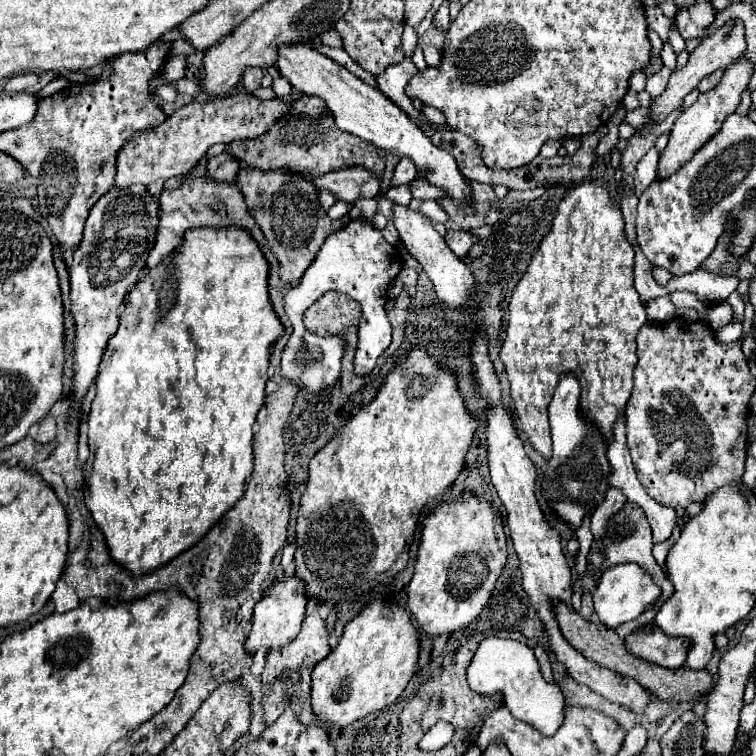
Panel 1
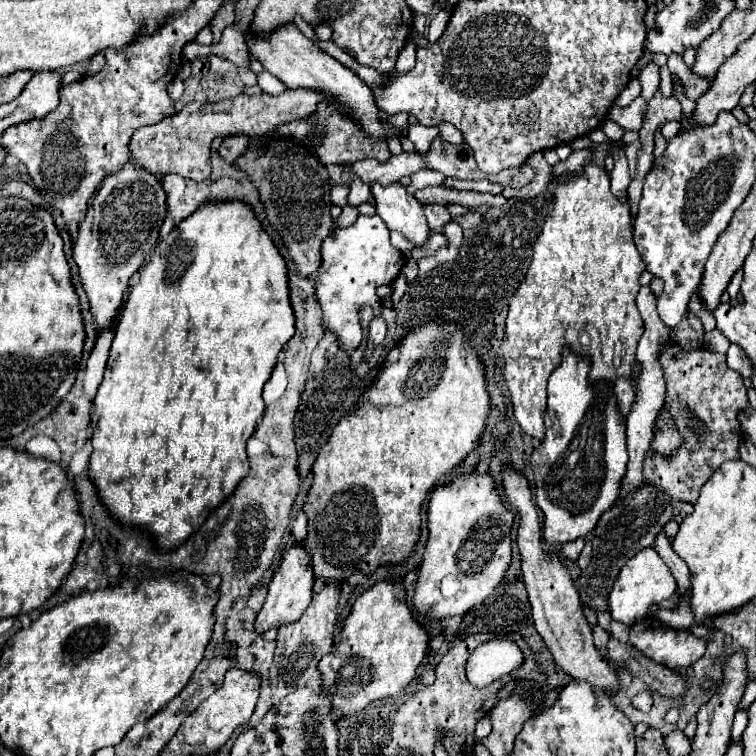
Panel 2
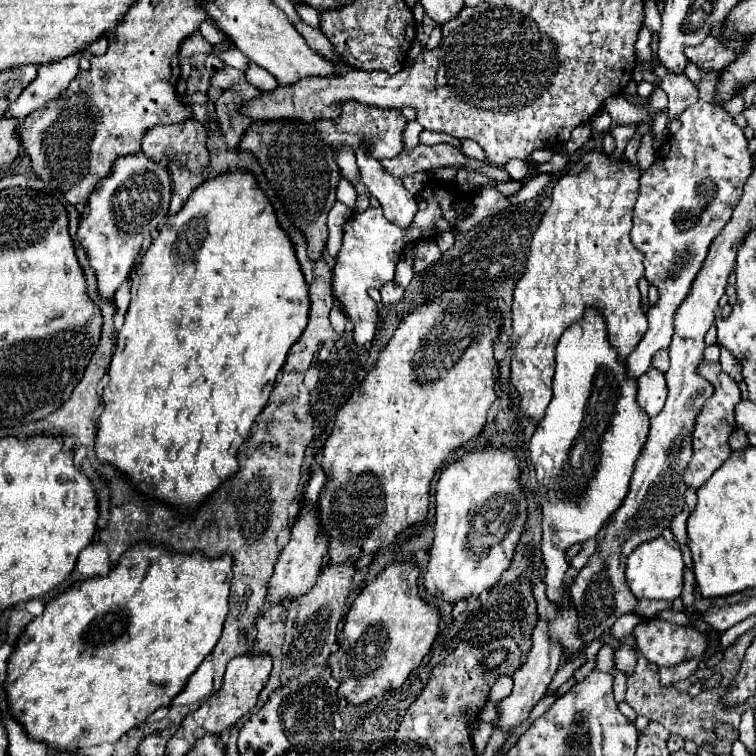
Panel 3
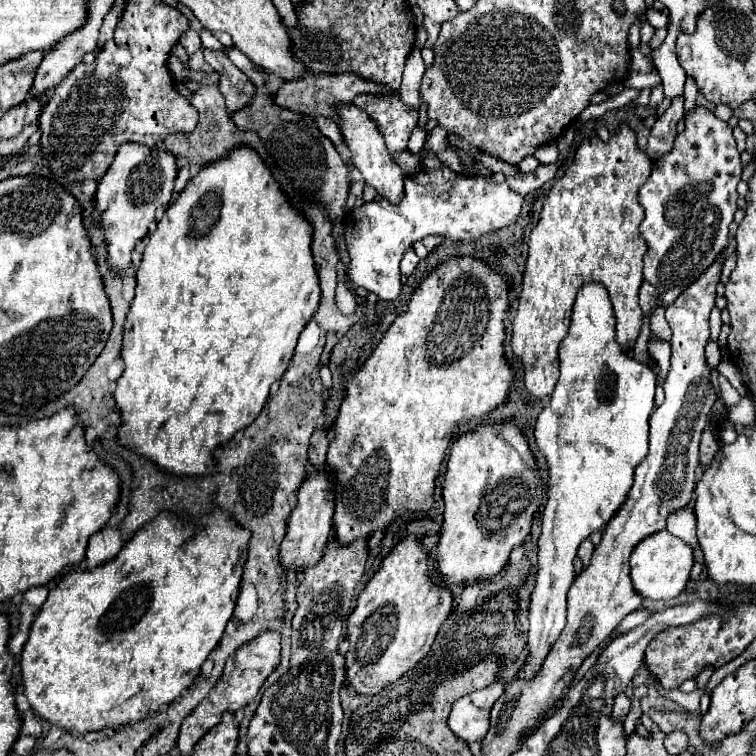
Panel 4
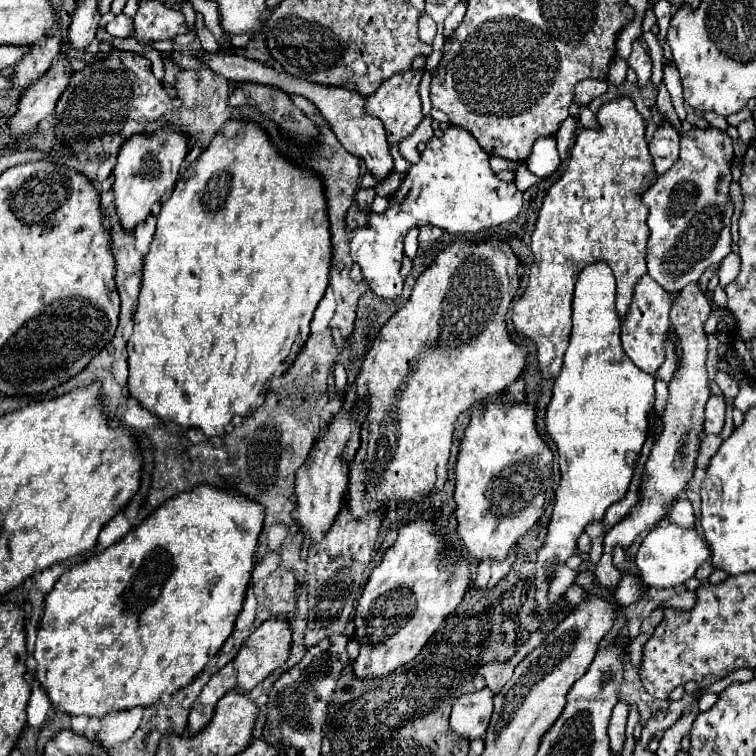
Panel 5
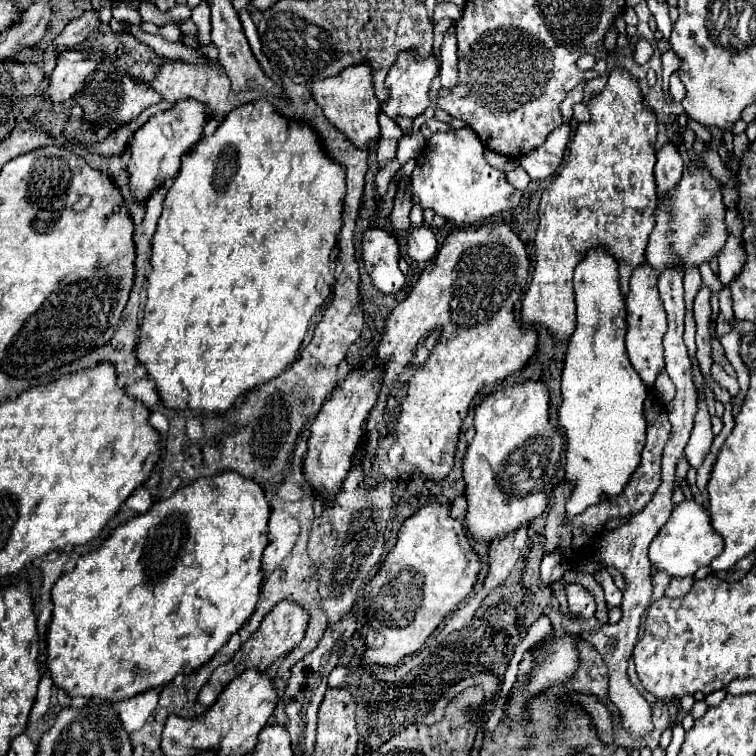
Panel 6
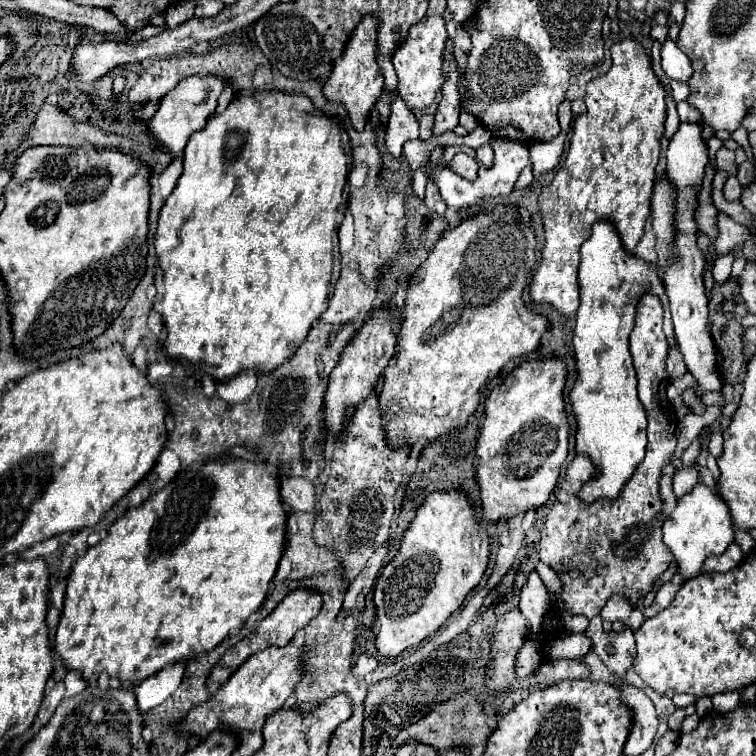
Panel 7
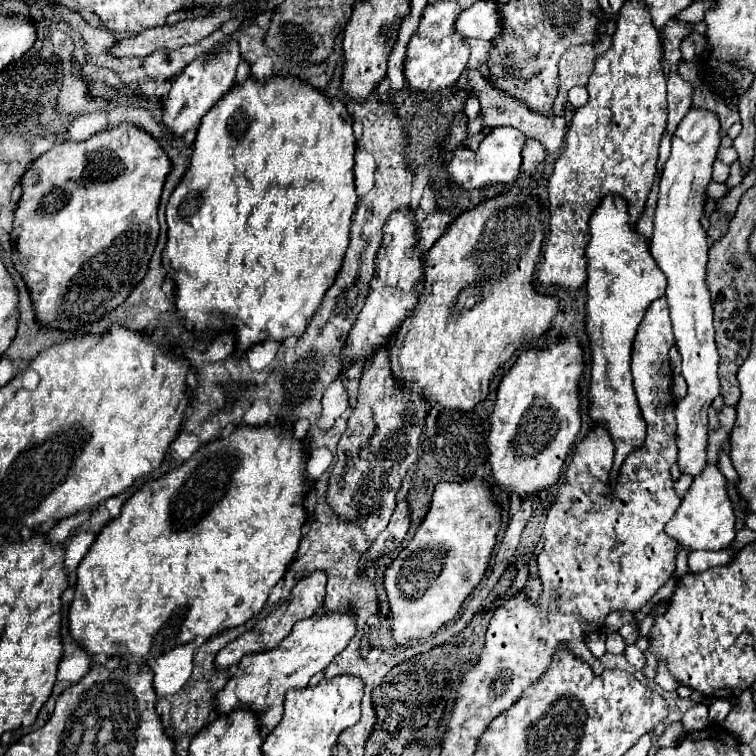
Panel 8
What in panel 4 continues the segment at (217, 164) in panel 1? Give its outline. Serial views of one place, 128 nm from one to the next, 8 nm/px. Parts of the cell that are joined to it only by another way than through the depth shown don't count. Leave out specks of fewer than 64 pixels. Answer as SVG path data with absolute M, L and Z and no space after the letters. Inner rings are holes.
M204 48L204 60L220 74L220 90L226 98L226 108L230 114L248 104L248 100L252 100L256 92L254 84L226 58L224 52Z

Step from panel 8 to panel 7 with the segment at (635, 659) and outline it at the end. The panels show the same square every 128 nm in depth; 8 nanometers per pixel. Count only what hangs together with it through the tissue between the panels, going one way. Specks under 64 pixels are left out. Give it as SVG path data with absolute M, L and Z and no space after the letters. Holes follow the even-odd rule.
M592 618L586 628L586 636L592 638L594 652L616 676L622 676L628 668L632 668L636 658L636 644L630 628L624 628L620 634L604 632L598 624L598 618Z

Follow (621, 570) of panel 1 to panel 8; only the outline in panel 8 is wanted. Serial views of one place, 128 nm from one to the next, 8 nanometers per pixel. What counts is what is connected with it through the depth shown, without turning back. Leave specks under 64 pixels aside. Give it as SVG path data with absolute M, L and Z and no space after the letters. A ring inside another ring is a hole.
M708 464L704 468L704 472L692 480L692 484L690 484L690 488L688 488L688 492L686 492L686 496L684 496L680 508L678 508L678 512L666 524L666 532L672 538L676 538L688 550L722 550L722 548L728 548L730 542L736 536L734 520L736 520L736 516L734 516L734 504L732 504L732 500L728 496L728 482L726 482L726 478L722 476L722 472L720 472L720 468L716 464Z

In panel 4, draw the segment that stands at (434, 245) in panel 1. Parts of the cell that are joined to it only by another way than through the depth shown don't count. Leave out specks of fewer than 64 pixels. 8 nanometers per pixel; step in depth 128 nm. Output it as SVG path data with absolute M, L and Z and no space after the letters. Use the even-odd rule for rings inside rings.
M352 102L336 104L336 114L340 118L340 132L344 136L344 142L352 152L352 162L362 172L364 182L374 186L380 196L394 200L394 202L400 200L400 196L404 194L404 174L402 174L400 166L388 154L384 138L380 136L376 122L370 120L366 112L360 112L360 108L356 108Z

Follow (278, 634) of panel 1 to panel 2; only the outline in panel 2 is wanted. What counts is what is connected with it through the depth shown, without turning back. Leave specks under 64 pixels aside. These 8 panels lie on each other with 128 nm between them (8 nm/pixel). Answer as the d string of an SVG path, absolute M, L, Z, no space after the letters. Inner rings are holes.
M292 542L290 548L284 552L282 562L280 562L272 582L268 584L266 602L264 602L262 610L256 616L256 630L266 632L274 626L288 624L288 622L296 620L296 616L300 616L300 612L304 612L304 608L308 608L308 604L312 600L312 584L314 584L312 558L310 558L310 554L306 552L306 548L302 544Z

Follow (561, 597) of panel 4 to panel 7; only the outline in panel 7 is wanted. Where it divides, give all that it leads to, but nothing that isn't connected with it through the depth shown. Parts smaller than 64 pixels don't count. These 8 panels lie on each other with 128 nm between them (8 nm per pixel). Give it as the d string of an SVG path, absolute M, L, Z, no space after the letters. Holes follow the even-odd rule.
M608 220L592 226L592 236L580 248L580 308L574 330L576 370L578 378L570 392L570 402L576 414L576 454L592 458L600 476L584 484L578 496L592 504L598 498L616 498L644 458L646 448L646 412L638 400L636 374L628 352L628 336L634 328L636 306L644 292L659 296L663 303L663 330L669 345L676 340L668 298L662 280L656 274L656 264L650 264L622 246L622 240Z

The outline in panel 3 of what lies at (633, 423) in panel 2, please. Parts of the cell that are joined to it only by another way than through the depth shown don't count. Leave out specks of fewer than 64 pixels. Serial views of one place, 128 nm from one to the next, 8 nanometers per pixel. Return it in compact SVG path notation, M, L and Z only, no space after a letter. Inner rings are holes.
M650 368L646 374L638 378L638 404L648 412L648 416L656 416L666 400L666 384L664 374L656 368Z

